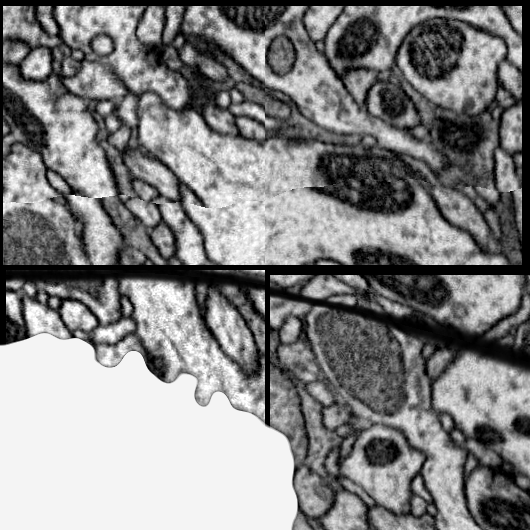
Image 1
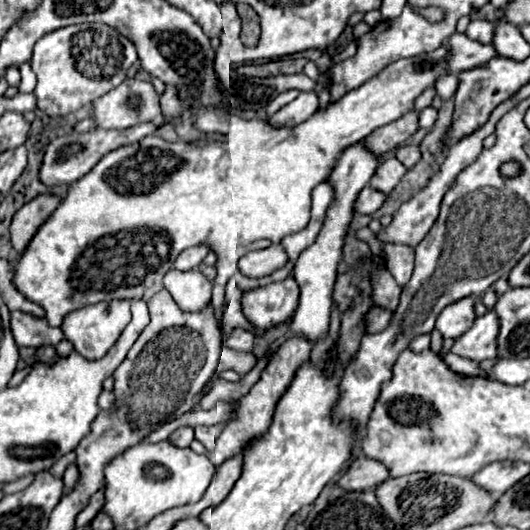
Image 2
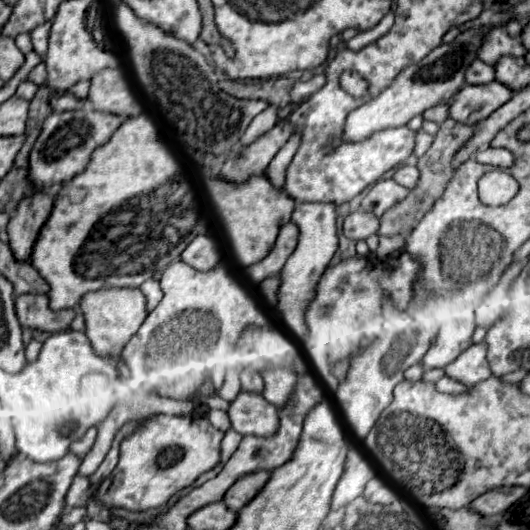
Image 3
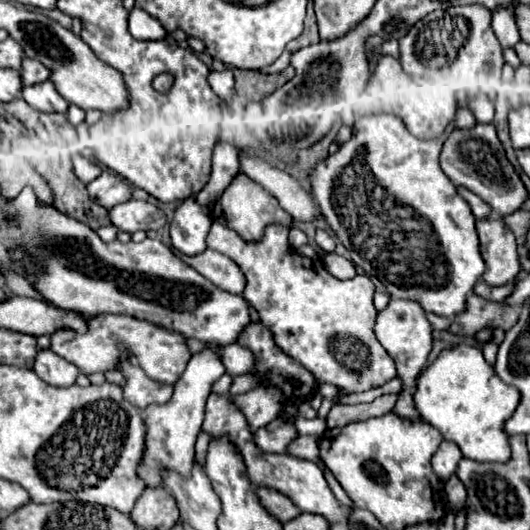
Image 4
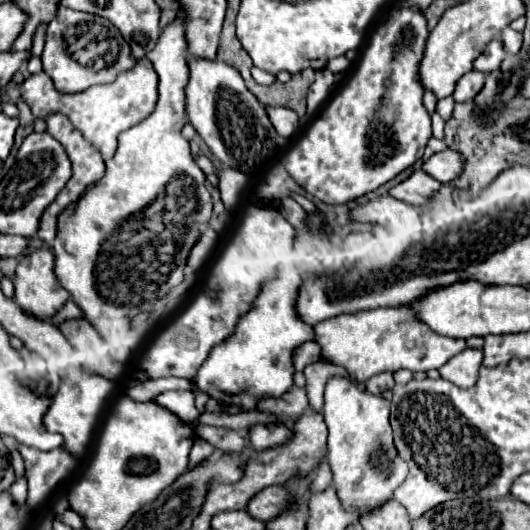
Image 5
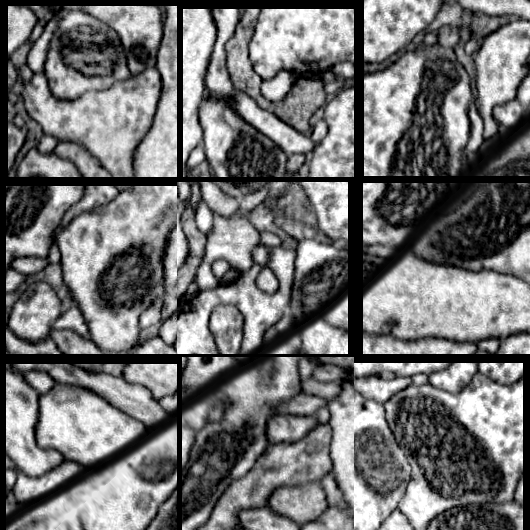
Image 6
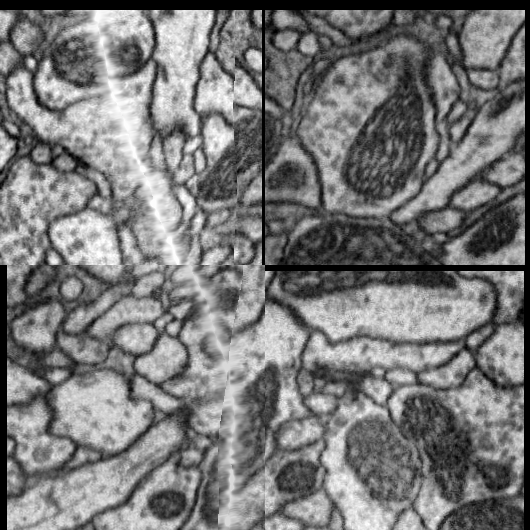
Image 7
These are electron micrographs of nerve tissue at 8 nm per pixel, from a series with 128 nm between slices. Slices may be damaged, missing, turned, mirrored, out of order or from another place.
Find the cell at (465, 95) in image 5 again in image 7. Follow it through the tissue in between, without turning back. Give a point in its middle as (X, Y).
(486, 80)

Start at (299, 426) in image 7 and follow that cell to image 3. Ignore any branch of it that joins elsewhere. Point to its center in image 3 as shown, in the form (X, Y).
(252, 416)

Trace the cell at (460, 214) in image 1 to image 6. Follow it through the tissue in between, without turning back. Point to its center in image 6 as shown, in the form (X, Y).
(32, 317)

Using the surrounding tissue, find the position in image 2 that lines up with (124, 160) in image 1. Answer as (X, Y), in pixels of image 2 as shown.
(416, 128)

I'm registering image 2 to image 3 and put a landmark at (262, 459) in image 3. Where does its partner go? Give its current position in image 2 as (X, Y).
(242, 455)

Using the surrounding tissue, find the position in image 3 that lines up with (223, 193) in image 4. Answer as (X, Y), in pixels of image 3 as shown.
(274, 207)

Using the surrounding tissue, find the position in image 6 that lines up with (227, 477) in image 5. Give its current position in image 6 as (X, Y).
(228, 467)

